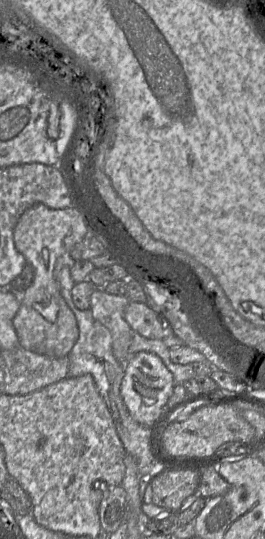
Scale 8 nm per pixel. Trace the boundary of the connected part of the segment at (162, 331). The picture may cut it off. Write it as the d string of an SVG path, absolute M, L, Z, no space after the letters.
M130 301L124 310L124 318L134 332L145 338L164 339L174 335L167 320L146 303Z

